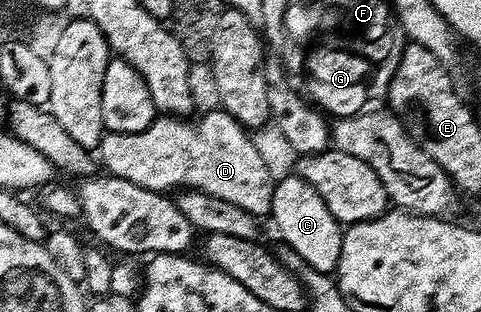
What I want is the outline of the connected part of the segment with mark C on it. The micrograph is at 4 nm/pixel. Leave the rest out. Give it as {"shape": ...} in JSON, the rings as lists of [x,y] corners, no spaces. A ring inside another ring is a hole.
{"shape":[[[297,176],[278,180],[274,187],[270,214],[278,225],[279,236],[286,241],[283,243],[296,251],[300,260],[321,274],[333,275],[337,271],[343,227],[332,216],[332,212],[328,212],[328,204],[320,200],[320,192],[316,192],[312,184]]]}

